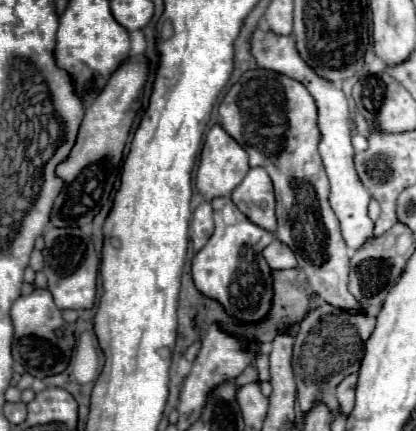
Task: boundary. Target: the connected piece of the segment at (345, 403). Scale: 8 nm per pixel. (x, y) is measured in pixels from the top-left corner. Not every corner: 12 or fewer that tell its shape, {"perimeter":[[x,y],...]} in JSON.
{"perimeter":[[352,373],[336,387],[340,409],[348,413],[354,407],[356,379]]}

